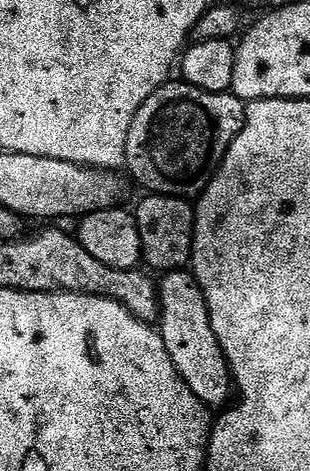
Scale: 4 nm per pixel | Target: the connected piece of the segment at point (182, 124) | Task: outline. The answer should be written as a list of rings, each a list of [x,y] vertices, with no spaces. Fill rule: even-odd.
[[[182,81],[168,82],[157,88],[153,97],[149,97],[149,101],[145,101],[145,105],[141,105],[139,112],[133,117],[127,134],[126,170],[131,170],[132,177],[141,186],[148,187],[148,192],[156,195],[202,196],[212,175],[219,170],[232,141],[241,133],[244,118],[244,100],[238,99],[233,93],[214,95]]]

